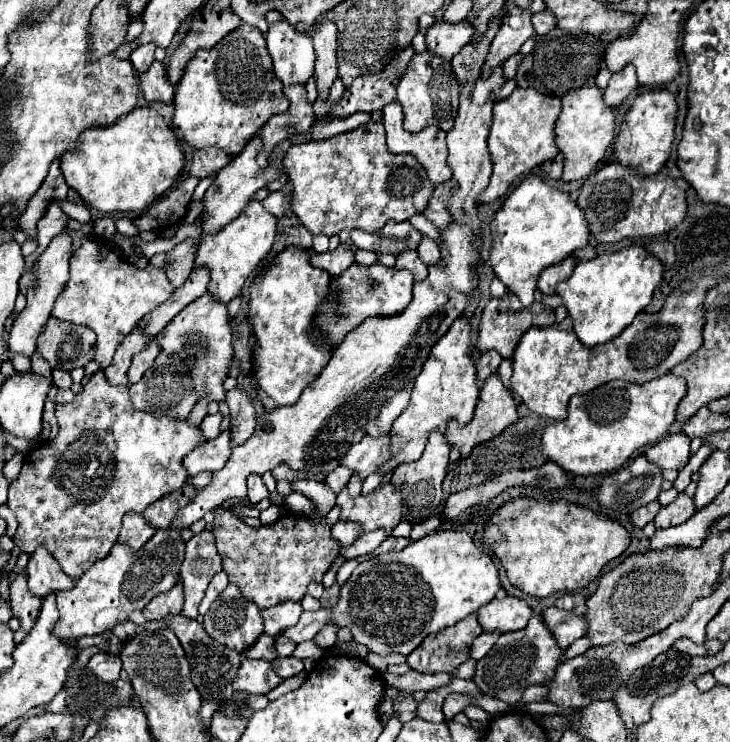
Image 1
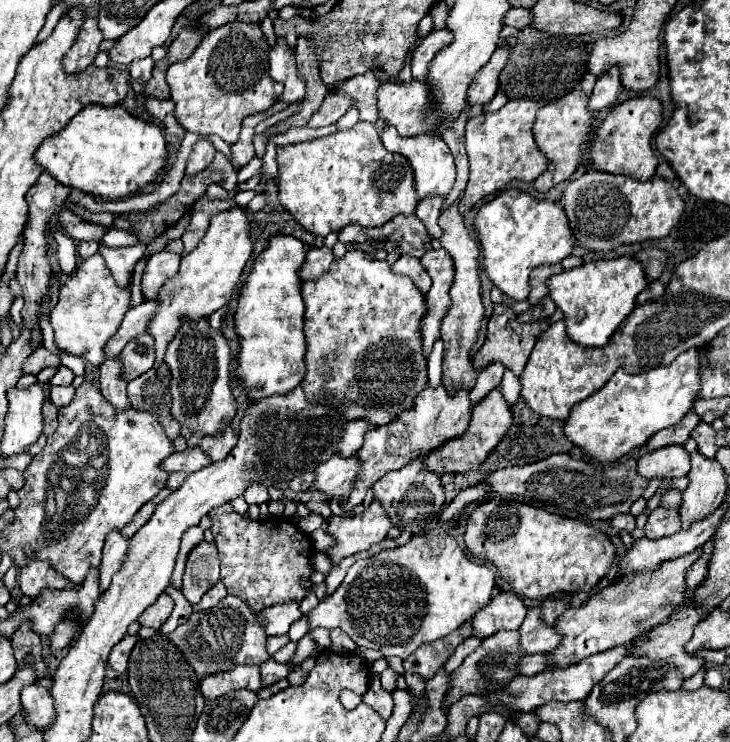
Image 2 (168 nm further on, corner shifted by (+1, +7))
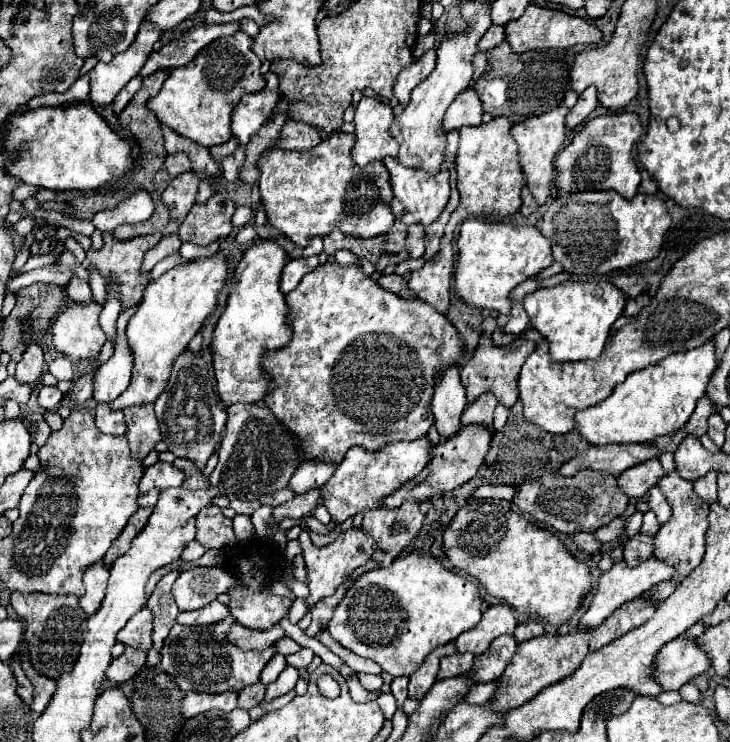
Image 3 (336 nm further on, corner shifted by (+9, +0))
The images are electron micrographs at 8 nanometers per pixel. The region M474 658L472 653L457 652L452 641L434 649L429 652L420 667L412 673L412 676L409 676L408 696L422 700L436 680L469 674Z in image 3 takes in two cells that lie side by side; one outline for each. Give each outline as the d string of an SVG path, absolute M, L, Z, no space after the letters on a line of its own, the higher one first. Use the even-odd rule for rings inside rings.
M452 641L429 652L420 667L412 673L412 676L409 676L408 696L422 700L437 680L440 660L445 656L453 655L453 653L457 653L457 650Z
M453 653L440 660L437 680L449 679L469 674L472 670L475 656L472 653Z

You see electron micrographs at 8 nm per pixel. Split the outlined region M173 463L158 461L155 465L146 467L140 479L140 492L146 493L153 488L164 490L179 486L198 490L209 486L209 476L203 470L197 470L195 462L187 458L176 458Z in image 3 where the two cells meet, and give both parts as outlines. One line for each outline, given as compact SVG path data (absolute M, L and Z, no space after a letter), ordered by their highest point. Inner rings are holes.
M176 458L173 463L185 471L187 479L185 479L183 487L198 490L209 486L209 476L203 470L197 470L195 462L189 461L187 458Z
M158 461L155 465L146 467L139 488L141 493L151 491L153 488L164 490L183 486L185 479L187 477L184 470L176 467L175 464Z

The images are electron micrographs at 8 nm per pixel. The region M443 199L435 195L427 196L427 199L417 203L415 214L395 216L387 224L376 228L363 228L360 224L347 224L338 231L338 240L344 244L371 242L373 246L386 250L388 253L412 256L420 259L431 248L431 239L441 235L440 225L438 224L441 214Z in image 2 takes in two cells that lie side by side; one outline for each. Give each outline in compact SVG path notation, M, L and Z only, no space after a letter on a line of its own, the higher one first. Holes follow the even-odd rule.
M435 195L427 196L427 199L417 203L415 210L416 217L419 218L426 227L429 239L438 238L441 235L438 224L441 214L443 199Z
M415 214L395 216L387 224L376 228L363 228L360 224L347 224L338 231L338 240L344 244L371 242L388 253L420 259L431 248L426 227Z

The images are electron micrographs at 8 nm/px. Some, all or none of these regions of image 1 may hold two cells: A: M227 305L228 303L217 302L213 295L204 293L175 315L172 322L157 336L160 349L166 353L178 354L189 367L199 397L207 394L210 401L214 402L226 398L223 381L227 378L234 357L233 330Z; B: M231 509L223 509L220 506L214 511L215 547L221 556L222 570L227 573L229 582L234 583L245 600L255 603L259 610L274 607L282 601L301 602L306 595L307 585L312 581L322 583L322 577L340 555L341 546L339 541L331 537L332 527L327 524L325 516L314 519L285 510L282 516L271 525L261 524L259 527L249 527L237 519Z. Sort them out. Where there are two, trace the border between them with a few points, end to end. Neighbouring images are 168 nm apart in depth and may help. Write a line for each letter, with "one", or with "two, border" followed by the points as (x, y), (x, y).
A: one
B: one

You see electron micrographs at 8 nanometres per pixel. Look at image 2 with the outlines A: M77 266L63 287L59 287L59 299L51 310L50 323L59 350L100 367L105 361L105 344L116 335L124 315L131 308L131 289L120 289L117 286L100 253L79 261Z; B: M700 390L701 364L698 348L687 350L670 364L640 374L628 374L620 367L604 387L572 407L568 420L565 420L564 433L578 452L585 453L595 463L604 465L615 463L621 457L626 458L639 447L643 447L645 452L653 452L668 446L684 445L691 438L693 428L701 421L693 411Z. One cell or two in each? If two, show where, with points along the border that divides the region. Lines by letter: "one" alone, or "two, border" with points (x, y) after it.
A: one
B: two, border (692, 411), (677, 423), (657, 431), (643, 447)

